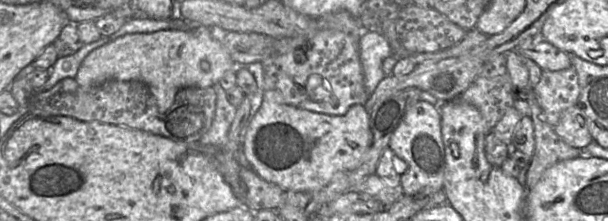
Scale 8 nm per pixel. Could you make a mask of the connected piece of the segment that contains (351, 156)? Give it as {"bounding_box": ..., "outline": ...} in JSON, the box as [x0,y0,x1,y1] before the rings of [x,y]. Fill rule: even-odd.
{"bounding_box":[241,89,371,192],"outline":[[[266,89],[263,90],[260,108],[249,120],[241,150],[248,165],[265,181],[285,191],[317,192],[336,172],[359,167],[371,144],[369,113],[362,104],[351,106],[344,115],[328,115],[288,105],[277,91]]]}

